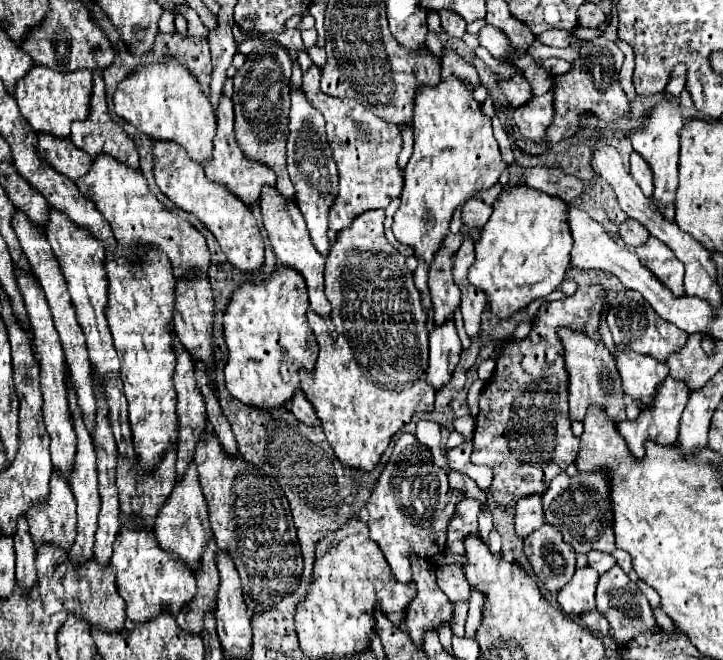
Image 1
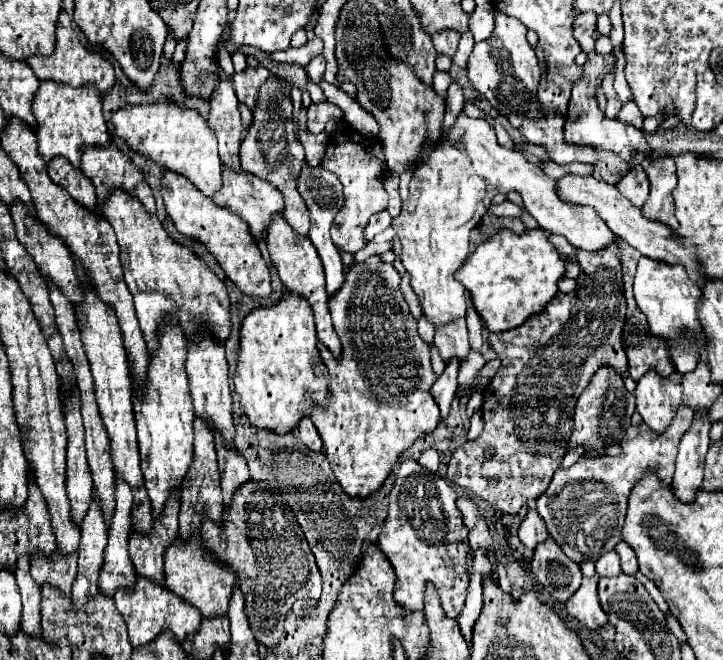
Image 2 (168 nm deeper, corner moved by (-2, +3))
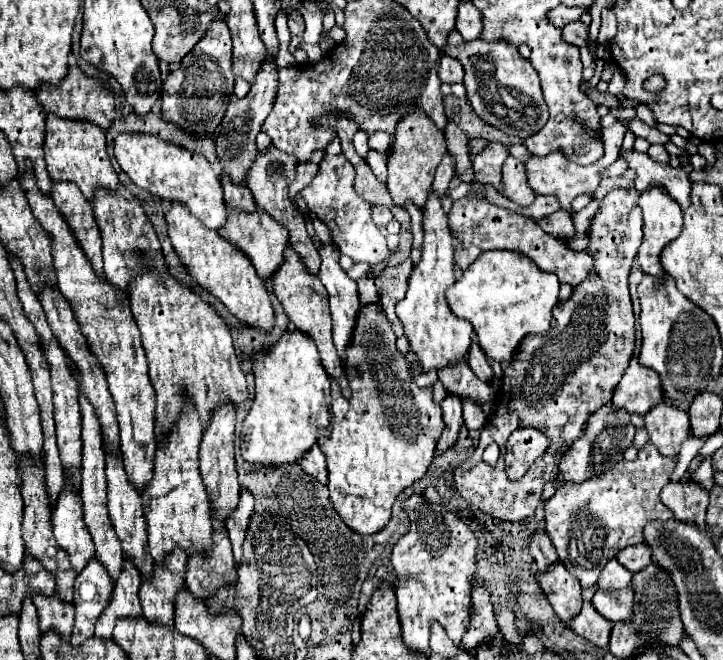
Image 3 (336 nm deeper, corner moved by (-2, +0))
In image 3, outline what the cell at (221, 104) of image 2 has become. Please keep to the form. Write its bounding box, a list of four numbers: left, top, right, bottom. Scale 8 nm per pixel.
[222,174,254,212]

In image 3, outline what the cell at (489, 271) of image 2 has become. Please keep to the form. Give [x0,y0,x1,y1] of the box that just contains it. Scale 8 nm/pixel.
[446,250,558,362]

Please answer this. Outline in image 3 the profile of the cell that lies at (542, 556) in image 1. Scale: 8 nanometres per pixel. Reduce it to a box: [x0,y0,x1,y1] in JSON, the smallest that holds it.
[538,560,582,624]

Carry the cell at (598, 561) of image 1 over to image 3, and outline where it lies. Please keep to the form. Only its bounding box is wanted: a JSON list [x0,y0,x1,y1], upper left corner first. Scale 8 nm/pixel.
[598,558,632,590]

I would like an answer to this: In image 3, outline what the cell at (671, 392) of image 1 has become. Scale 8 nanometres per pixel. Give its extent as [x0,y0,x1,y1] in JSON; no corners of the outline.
[544,448,678,588]

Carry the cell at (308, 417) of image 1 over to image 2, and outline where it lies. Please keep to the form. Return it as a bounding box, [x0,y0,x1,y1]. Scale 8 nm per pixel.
[298,417,322,451]

